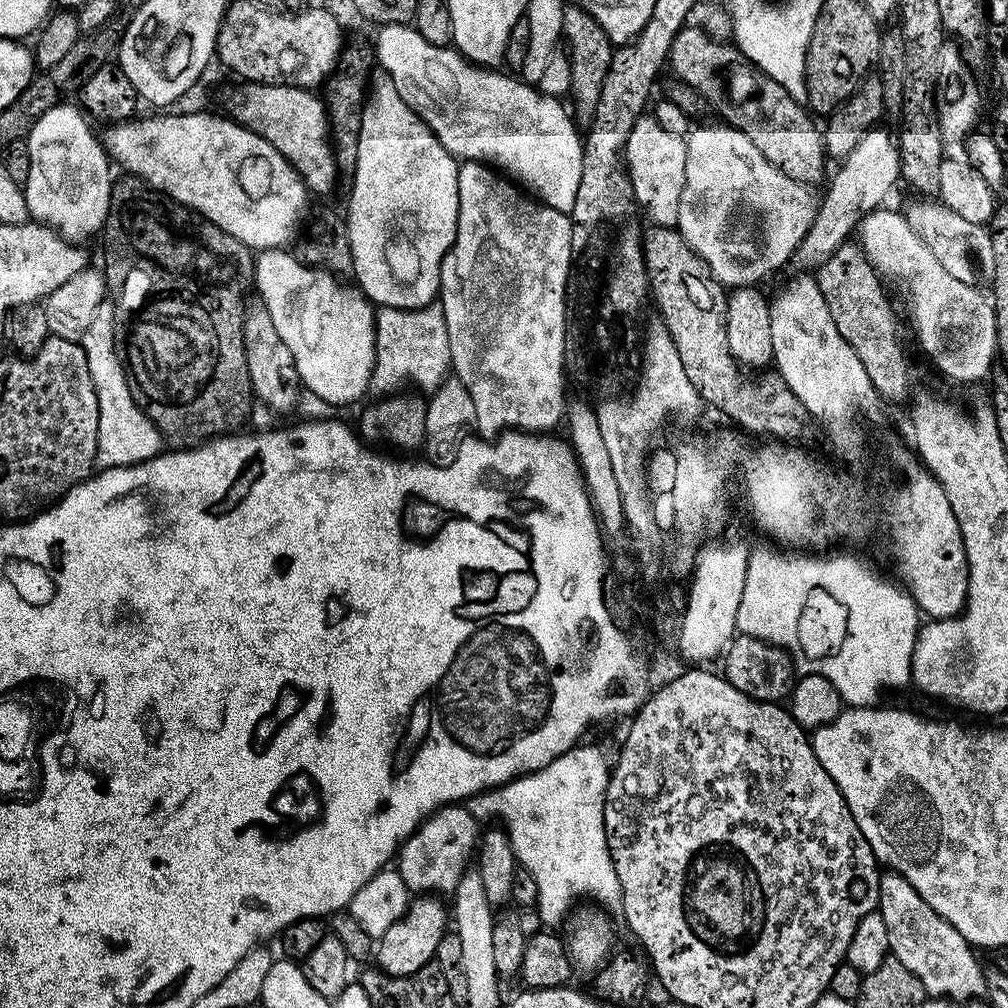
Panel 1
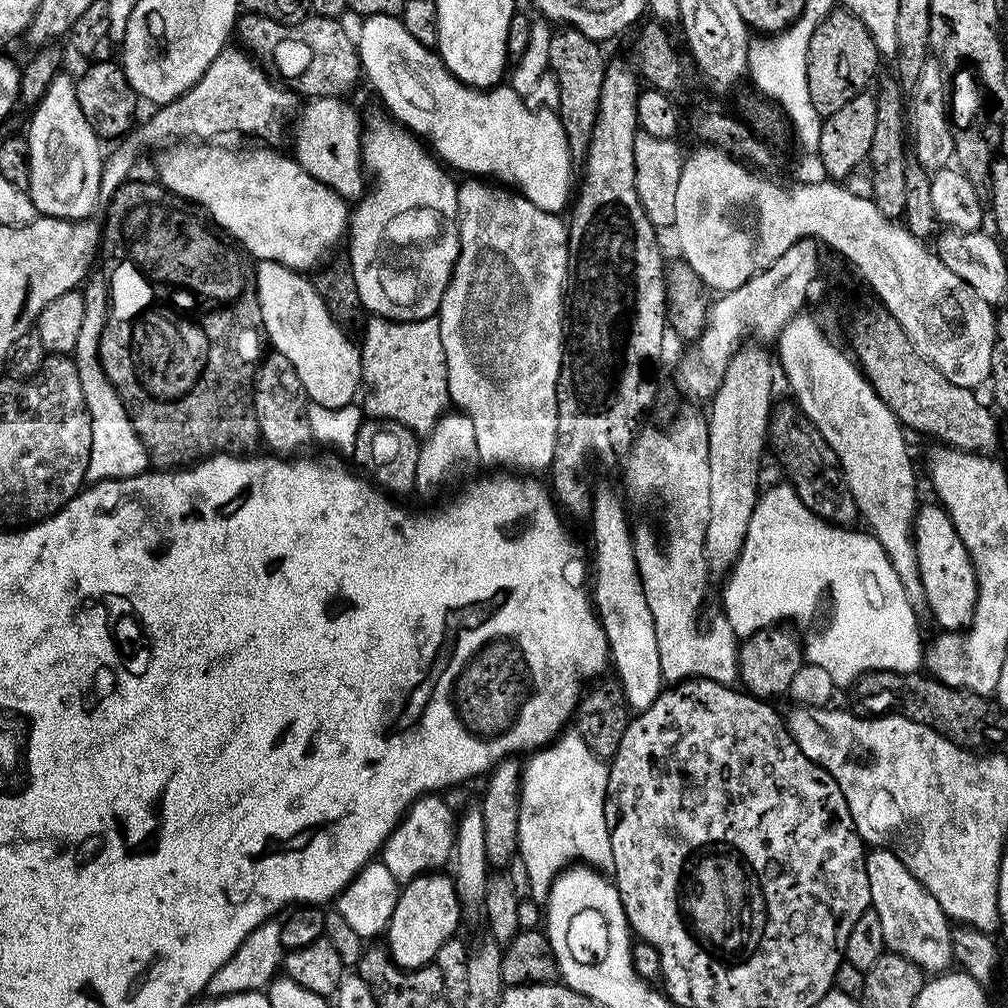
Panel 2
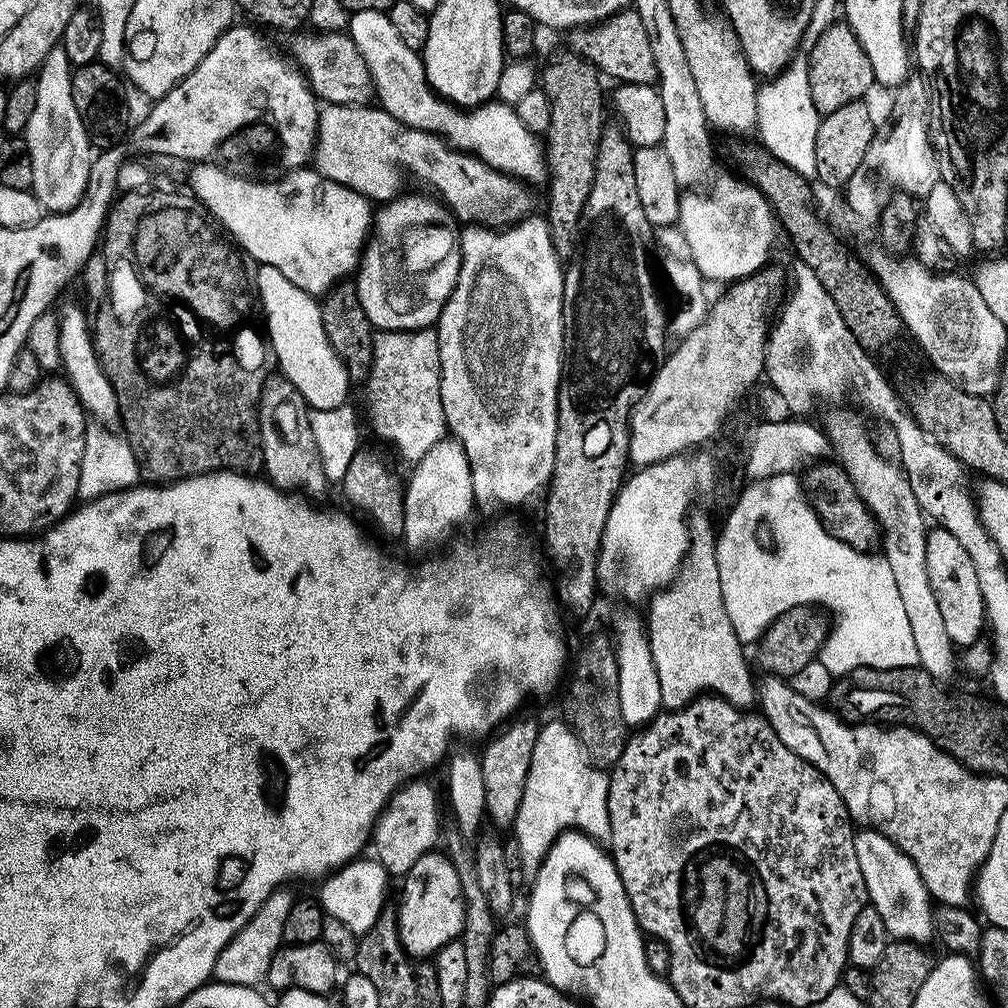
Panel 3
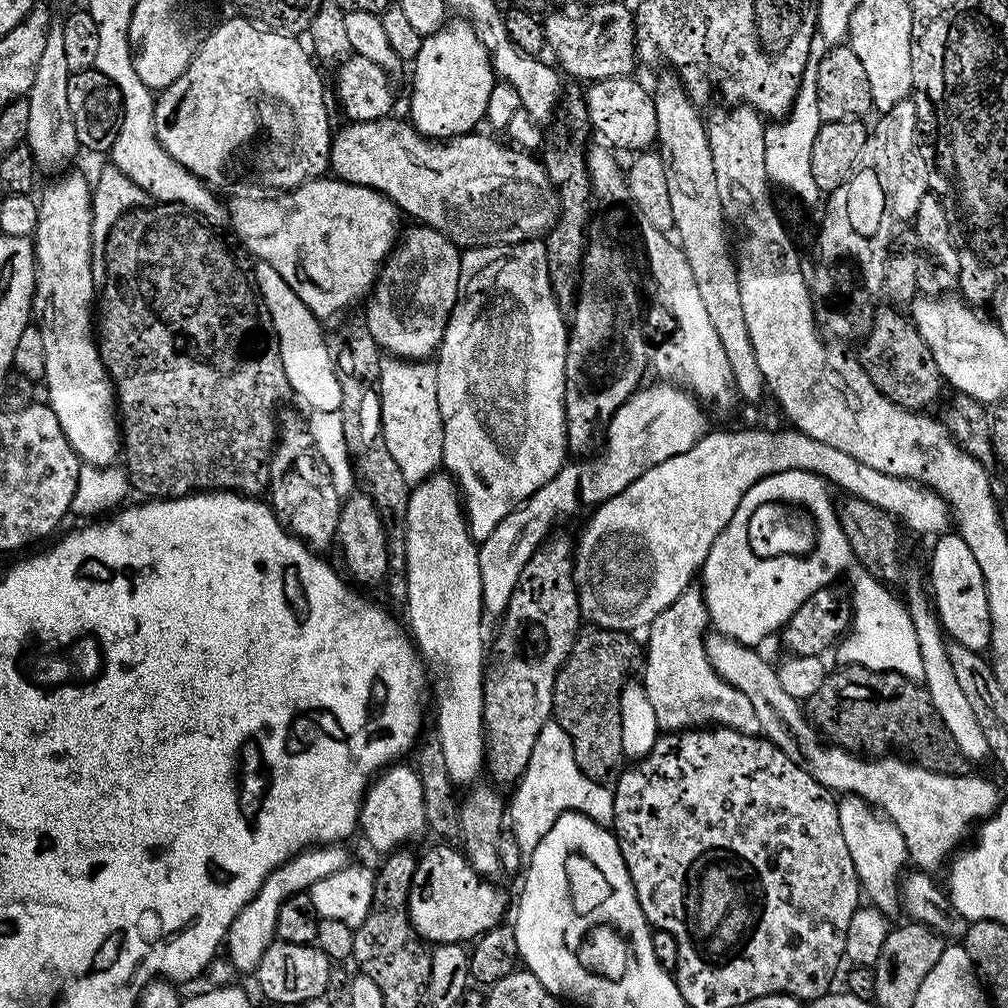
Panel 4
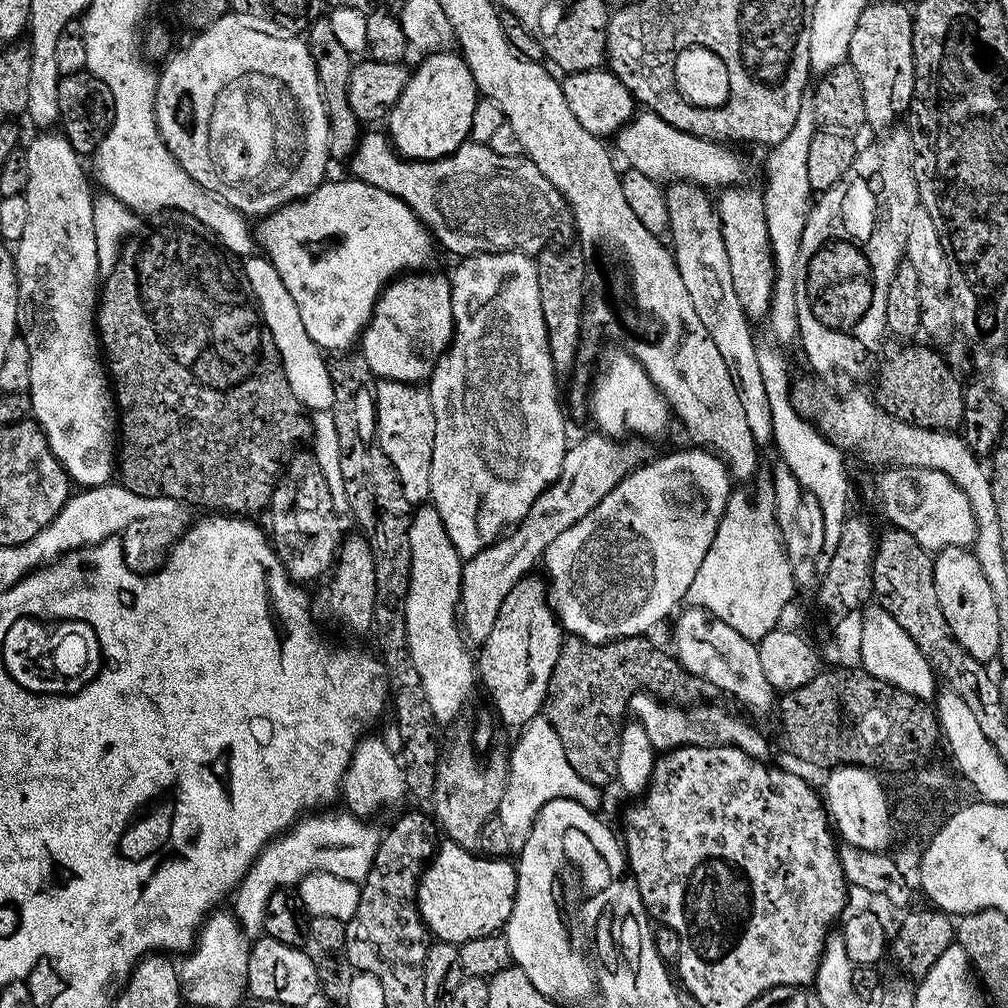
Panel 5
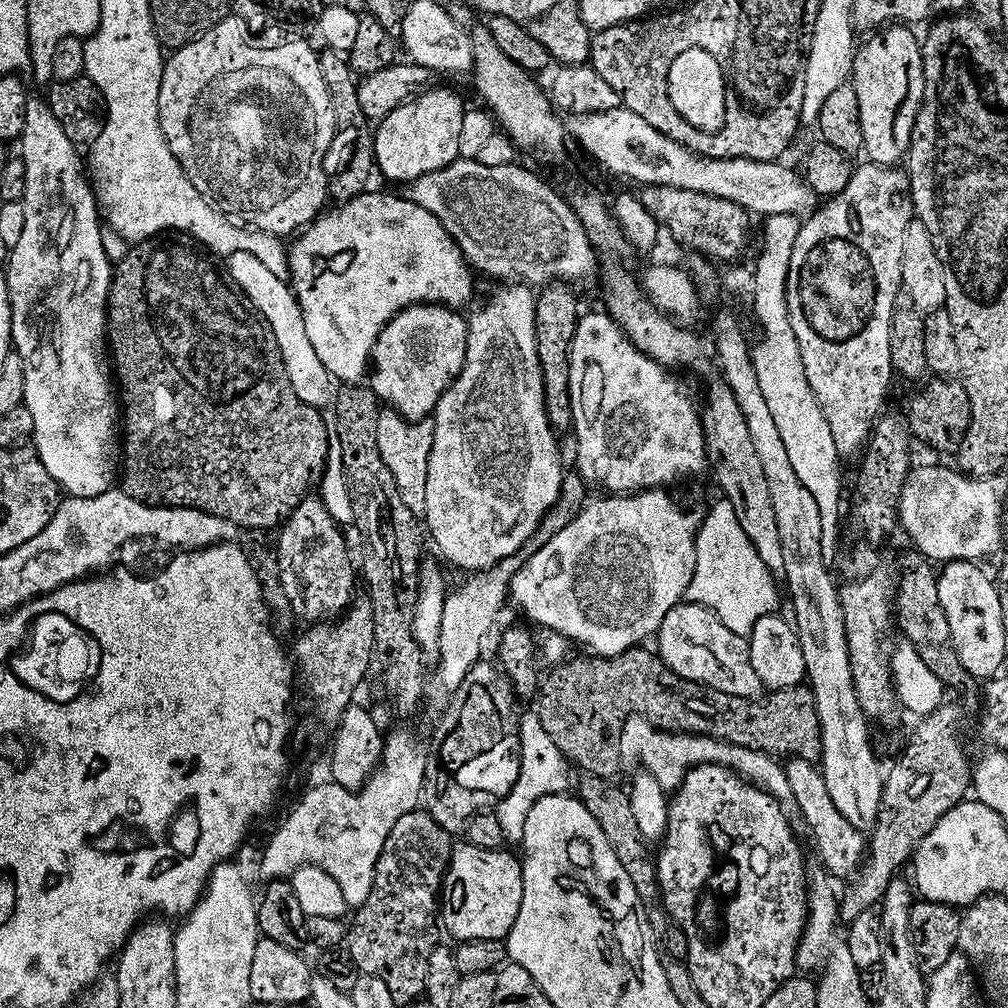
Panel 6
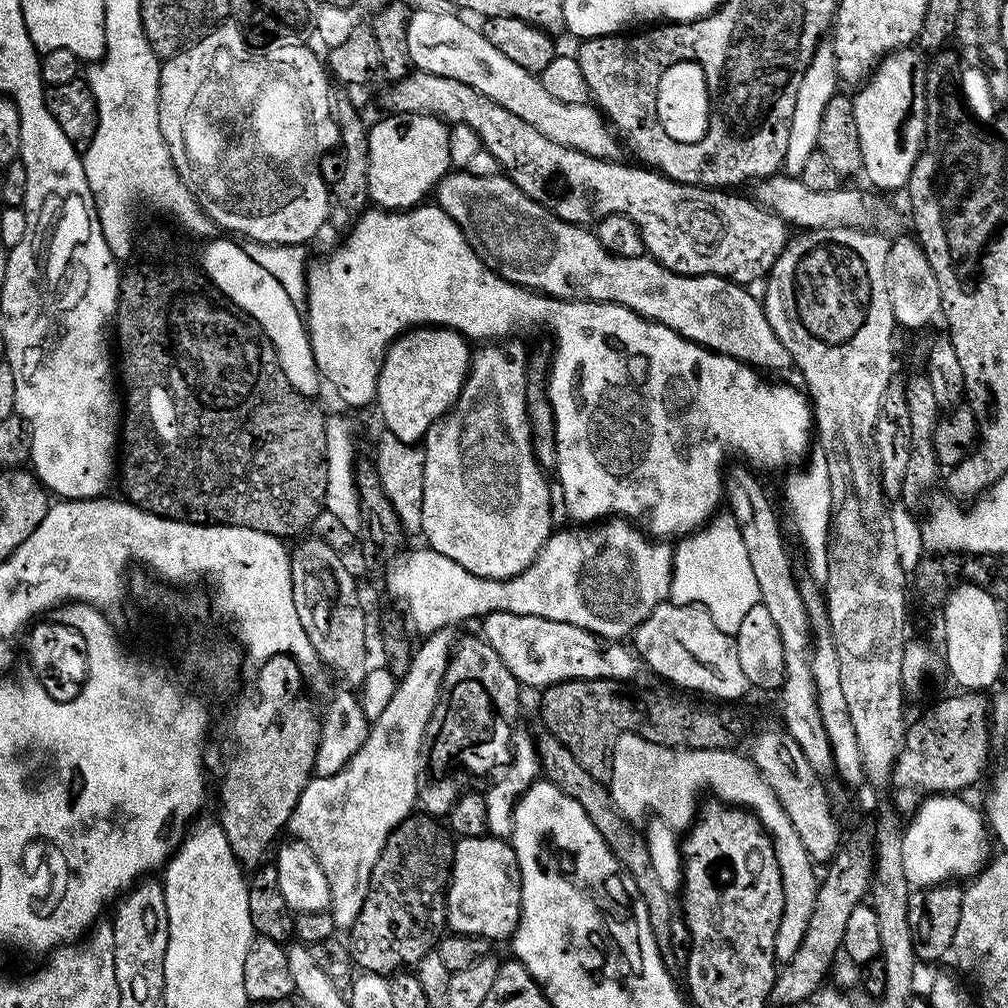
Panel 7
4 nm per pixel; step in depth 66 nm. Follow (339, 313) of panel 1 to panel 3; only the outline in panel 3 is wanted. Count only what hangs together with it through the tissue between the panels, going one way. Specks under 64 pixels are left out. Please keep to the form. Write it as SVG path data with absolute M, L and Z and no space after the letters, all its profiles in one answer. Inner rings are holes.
M269 264L259 265L254 275L270 348L275 363L276 360L280 363L279 371L287 380L294 382L309 409L330 410L345 403L349 399L348 371L334 350L330 338L326 338L317 297L298 290L294 282L282 278L282 274L278 274L278 270Z

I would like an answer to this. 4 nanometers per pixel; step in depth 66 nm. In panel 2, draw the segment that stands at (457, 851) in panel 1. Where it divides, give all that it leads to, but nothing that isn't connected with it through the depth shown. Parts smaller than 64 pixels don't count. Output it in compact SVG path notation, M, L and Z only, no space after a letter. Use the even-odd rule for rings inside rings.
M429 794L415 800L378 853L386 870L394 874L397 885L403 886L424 872L443 869L443 864L447 865L453 859L458 816L456 812L452 813L451 806L446 801L439 800L440 798L439 795Z

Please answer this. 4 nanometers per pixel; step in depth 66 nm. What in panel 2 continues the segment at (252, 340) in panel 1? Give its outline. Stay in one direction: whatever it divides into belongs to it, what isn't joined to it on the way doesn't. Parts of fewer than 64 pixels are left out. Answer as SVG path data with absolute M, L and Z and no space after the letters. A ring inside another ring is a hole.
M269 351L261 359L257 370L256 380L252 384L254 394L254 410L260 427L260 439L276 454L296 454L308 443L313 443L310 421L307 417L309 398L302 386L302 378L298 378L298 370L280 352Z

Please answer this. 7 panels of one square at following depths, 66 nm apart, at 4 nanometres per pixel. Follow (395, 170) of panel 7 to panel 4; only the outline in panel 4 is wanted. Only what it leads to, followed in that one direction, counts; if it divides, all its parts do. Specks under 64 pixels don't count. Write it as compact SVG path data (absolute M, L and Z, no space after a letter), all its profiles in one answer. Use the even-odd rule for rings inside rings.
M463 18L452 19L441 24L439 30L431 36L421 39L420 49L414 61L416 73L412 76L412 101L408 104L409 114L407 115L410 117L412 127L420 135L429 138L469 135L475 129L472 127L479 120L483 121L487 117L490 90L498 83L498 77L492 70L492 62L486 46L478 38L476 29Z

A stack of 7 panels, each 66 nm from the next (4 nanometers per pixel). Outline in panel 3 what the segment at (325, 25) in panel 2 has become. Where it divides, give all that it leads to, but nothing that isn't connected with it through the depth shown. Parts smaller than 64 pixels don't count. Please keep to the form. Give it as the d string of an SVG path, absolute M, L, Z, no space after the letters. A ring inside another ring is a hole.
M344 32L312 35L316 36L294 37L291 55L299 71L303 72L308 87L312 89L317 101L329 104L367 105L374 96L372 75L362 54L358 54L358 46L354 46L351 36Z

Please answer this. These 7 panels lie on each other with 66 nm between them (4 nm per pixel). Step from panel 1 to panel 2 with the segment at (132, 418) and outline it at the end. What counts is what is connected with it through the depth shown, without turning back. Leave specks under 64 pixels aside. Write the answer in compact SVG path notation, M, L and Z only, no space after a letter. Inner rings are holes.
M95 278L83 285L84 314L82 330L78 330L78 342L74 349L74 359L78 378L82 378L82 394L86 398L88 413L92 419L92 449L88 459L88 480L117 480L130 478L149 471L150 453L142 438L137 434L126 406L116 392L100 365L100 339L102 330L108 327L110 311L110 288Z

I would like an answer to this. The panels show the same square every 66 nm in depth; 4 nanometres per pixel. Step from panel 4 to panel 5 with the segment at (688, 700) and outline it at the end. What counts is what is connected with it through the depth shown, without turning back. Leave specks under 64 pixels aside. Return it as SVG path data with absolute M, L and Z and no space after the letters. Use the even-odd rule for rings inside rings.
M659 698L631 701L630 712L634 720L646 730L656 750L680 748L683 744L732 744L746 754L757 758L767 757L768 740L748 720L719 708L713 702L700 702L695 706L677 706Z

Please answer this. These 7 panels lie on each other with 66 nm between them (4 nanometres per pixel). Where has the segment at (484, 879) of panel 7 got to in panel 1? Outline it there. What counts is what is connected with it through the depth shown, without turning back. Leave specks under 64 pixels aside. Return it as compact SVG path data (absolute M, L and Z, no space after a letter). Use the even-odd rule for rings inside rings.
M432 894L417 895L404 911L404 916L398 918L386 934L379 936L374 948L374 960L381 972L388 976L409 976L422 970L422 966L433 963L438 942L442 942L444 933L450 928L449 909L444 909L440 900L443 899Z

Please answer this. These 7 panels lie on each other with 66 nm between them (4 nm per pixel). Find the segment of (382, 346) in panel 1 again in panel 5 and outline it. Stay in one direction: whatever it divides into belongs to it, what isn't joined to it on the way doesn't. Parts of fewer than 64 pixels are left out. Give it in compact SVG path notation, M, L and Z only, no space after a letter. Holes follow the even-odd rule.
M380 380L376 385L376 429L377 440L383 452L390 458L399 480L406 500L414 506L423 505L431 495L430 461L433 457L435 419L432 403L428 391L419 385L398 383L396 380Z

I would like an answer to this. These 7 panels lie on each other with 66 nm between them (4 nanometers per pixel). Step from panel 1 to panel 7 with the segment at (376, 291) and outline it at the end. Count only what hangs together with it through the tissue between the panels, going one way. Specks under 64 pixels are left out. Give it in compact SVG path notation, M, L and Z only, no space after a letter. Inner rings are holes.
M417 326L401 332L384 354L376 383L374 404L380 407L383 427L406 444L423 441L432 425L456 403L469 367L469 341L454 329Z

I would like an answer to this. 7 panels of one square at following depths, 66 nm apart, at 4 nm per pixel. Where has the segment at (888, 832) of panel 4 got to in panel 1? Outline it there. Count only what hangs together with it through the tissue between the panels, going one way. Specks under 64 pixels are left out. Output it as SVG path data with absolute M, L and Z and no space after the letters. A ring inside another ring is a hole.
M888 870L880 877L880 903L878 910L886 922L886 934L890 934L888 951L891 959L902 962L910 974L922 982L925 993L932 998L947 998L949 1001L968 1000L971 996L983 997L984 971L976 961L977 953L946 918L934 914L926 902L897 872Z

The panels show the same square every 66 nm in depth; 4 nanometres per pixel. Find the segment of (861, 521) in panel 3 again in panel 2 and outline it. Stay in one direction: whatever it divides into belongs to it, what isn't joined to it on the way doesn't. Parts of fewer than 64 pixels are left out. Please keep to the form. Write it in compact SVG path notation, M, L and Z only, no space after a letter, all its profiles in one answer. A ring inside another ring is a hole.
M777 403L771 409L768 433L771 447L776 447L778 455L784 459L784 468L788 471L787 479L796 489L798 498L821 520L833 526L852 526L858 520L856 503L848 489L844 472L840 469L838 454L822 438L818 429L809 420L802 419L802 413L795 403Z

